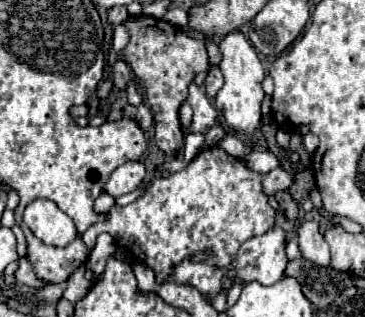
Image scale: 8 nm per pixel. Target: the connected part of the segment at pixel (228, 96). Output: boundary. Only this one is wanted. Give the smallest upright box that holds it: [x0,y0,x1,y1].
[215,31,265,137]

